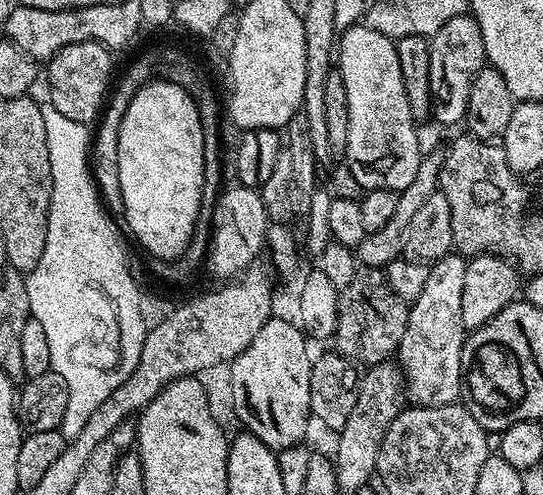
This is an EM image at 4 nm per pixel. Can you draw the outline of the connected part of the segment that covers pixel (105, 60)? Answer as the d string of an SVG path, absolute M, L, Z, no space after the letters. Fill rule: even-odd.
M76 42L72 46L64 46L64 50L49 60L47 68L50 69L44 72L44 80L50 83L48 103L60 110L60 114L72 118L72 122L93 125L101 117L112 88L110 71L114 68L114 60L110 56L113 56L111 49L96 42Z

